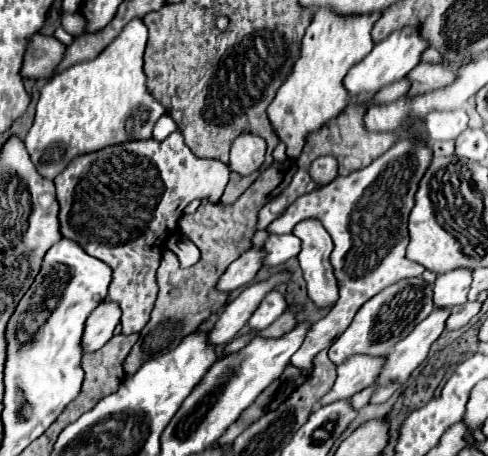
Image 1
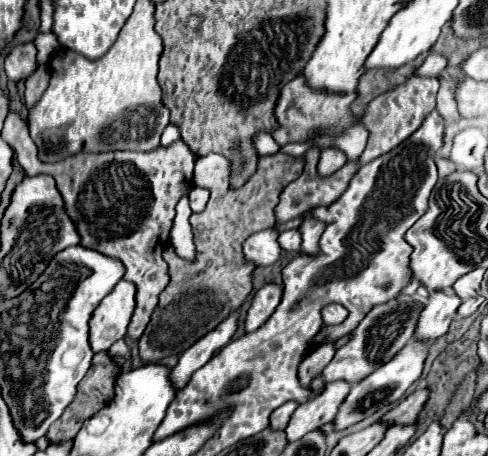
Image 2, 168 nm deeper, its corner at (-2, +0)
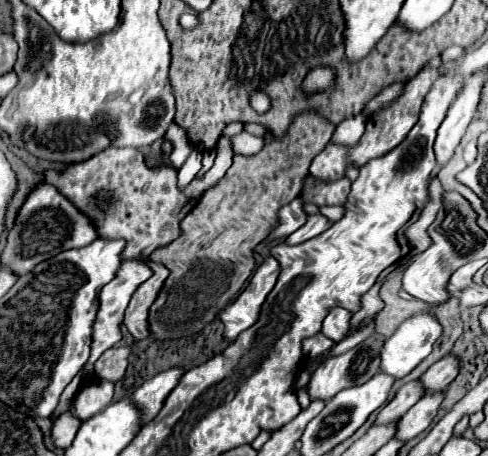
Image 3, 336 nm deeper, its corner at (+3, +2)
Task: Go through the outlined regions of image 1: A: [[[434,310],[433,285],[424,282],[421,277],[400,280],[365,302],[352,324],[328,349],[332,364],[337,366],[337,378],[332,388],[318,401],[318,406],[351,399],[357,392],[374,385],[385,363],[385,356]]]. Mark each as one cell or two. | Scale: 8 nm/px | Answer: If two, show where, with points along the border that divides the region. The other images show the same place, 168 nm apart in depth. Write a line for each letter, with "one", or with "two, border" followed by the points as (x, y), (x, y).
A: two, border (384, 357), (354, 354), (337, 367)

